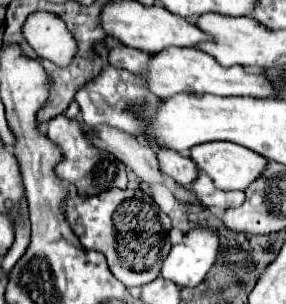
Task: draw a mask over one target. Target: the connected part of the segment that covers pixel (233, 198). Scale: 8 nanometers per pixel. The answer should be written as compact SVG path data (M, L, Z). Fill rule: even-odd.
M199 170L197 178L187 186L187 190L193 190L197 202L201 202L205 208L231 208L231 206L241 206L243 200L245 200L245 194L239 192L239 190L233 190L233 192L223 192L223 190L217 190L211 182L211 178Z

